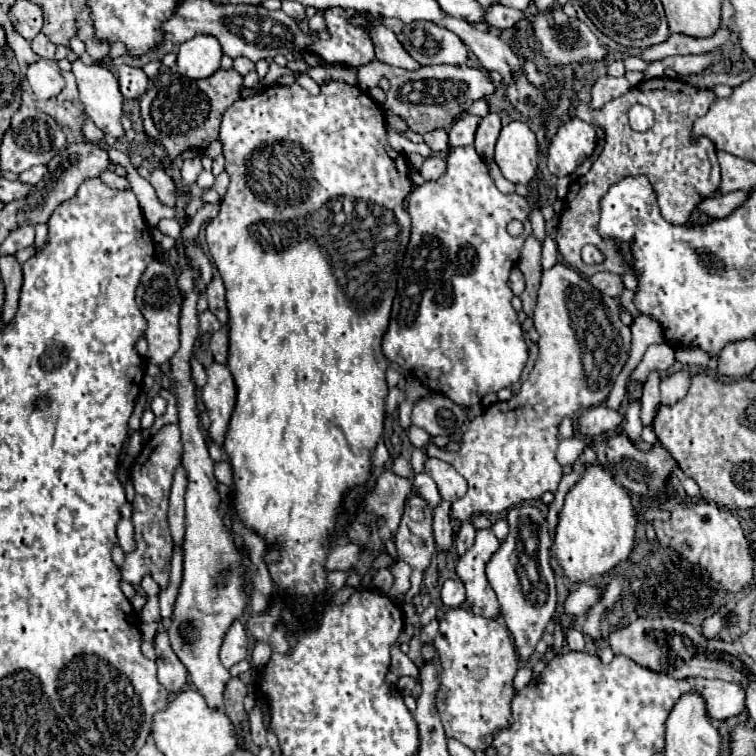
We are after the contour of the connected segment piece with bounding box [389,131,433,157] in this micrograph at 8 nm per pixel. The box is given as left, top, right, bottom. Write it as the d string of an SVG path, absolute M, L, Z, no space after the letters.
M389 131L389 141L391 141L391 147L403 155L409 155L410 153L419 153L423 157L433 155L433 151L425 143L415 144L403 135L395 133L395 131Z

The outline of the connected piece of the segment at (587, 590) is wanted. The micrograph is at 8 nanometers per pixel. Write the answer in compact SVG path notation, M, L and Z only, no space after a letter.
M581 583L575 591L571 591L563 603L563 613L571 617L585 615L597 601L601 591L589 583Z

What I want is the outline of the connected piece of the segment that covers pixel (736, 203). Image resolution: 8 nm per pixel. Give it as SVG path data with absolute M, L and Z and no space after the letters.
M733 191L733 193L727 193L727 195L715 195L715 197L709 197L705 199L699 209L703 213L707 213L709 217L715 217L715 219L721 219L721 217L727 217L729 213L733 213L737 207L741 207L747 199L747 193L745 191Z

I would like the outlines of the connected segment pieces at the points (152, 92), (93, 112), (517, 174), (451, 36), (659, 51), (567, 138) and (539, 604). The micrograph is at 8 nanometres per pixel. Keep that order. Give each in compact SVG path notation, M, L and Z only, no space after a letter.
M219 69L199 81L187 79L175 71L161 73L139 99L145 137L161 145L171 159L177 159L185 149L205 151L219 135L223 111L241 97L241 85L243 77L235 69Z
M81 59L73 63L73 75L79 85L79 101L87 117L105 133L115 139L123 137L123 95L115 75L105 65L85 65Z
M513 121L501 129L495 145L495 163L511 183L529 185L537 169L535 133L523 121Z
M429 21L405 25L397 39L419 65L465 65L469 59L467 47L455 33Z
M719 29L715 33L715 37L707 37L703 41L695 41L693 37L683 37L683 35L669 35L663 43L651 45L641 53L643 61L657 61L669 55L703 55L703 53L711 53L713 49L721 47L727 39L729 39L731 31L729 29Z
M571 117L569 123L559 127L551 141L547 159L549 171L557 177L571 175L587 157L591 157L595 143L595 127L579 117Z
M515 507L509 511L507 521L509 535L495 557L491 557L491 561L487 563L487 579L499 599L501 617L505 619L505 625L513 637L517 659L525 663L535 653L535 645L541 639L545 625L551 621L557 607L555 573L551 567L553 541L547 533L545 513L537 507Z

